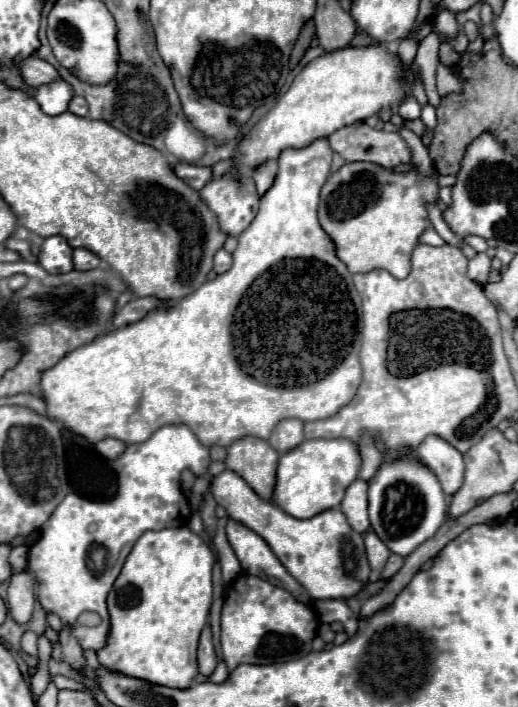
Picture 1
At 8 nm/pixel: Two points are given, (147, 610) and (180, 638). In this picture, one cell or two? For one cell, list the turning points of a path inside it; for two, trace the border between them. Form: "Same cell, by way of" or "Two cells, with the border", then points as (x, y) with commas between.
Same cell, by way of (143, 630), (175, 637)

